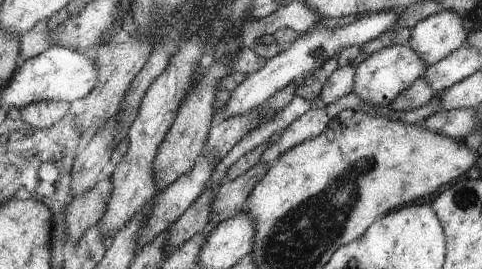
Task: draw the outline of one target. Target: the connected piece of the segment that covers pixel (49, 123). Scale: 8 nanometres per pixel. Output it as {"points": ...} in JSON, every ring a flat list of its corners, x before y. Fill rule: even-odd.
{"points":[[40,101,20,109,22,120,37,129,49,129,67,116,71,104,64,101]]}

